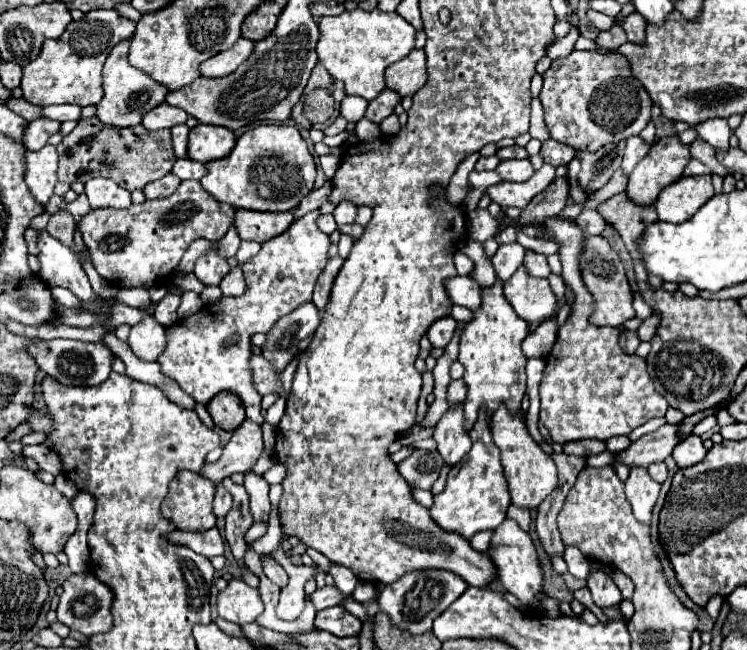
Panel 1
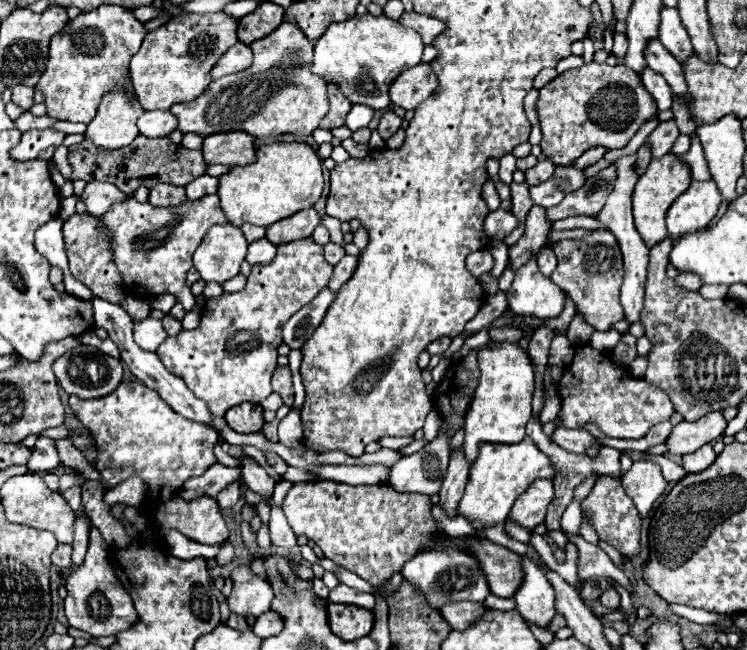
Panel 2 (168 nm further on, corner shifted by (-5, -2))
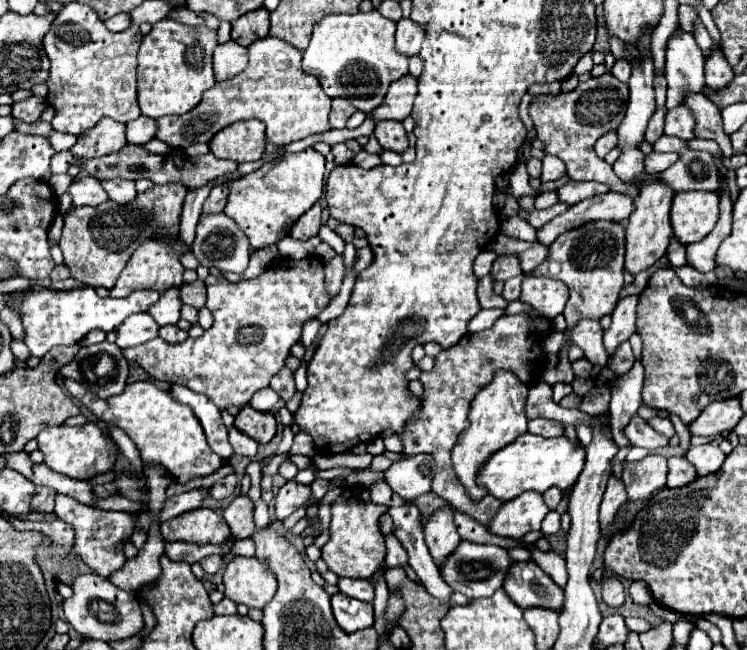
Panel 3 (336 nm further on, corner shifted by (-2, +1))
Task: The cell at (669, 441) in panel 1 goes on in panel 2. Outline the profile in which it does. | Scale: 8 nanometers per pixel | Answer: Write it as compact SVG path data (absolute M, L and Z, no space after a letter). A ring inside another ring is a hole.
M720 411L708 413L698 421L682 421L678 423L666 439L666 447L670 455L686 455L694 453L704 443L712 443L726 429L726 421Z

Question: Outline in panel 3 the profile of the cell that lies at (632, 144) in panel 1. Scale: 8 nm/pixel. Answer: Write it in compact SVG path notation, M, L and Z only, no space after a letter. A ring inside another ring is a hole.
M677 106L677 108L669 110L667 118L665 118L665 134L677 136L681 140L693 140L695 138L693 112L689 112L689 108L685 108L685 106Z

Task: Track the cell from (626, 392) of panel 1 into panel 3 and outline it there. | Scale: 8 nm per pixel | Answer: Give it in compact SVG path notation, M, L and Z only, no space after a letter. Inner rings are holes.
M633 416L629 426L625 428L625 434L629 438L629 442L633 446L641 446L641 448L647 448L647 450L657 450L657 448L663 448L669 444L669 438L667 436L661 436L659 432L655 432L643 418L639 416Z

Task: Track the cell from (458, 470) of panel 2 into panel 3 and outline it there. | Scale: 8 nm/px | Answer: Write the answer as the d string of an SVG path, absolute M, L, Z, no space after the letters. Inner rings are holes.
M449 508L435 512L425 522L425 542L437 568L443 568L445 560L455 552L457 542L461 542L457 528L453 524L453 512Z

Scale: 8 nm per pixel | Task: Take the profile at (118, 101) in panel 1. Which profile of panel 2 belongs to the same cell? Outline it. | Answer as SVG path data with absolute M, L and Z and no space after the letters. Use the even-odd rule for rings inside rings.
M116 85L102 97L98 113L92 123L88 123L84 137L110 151L126 147L138 135L136 119L142 113L144 107L140 107L136 95L130 95L122 85Z

